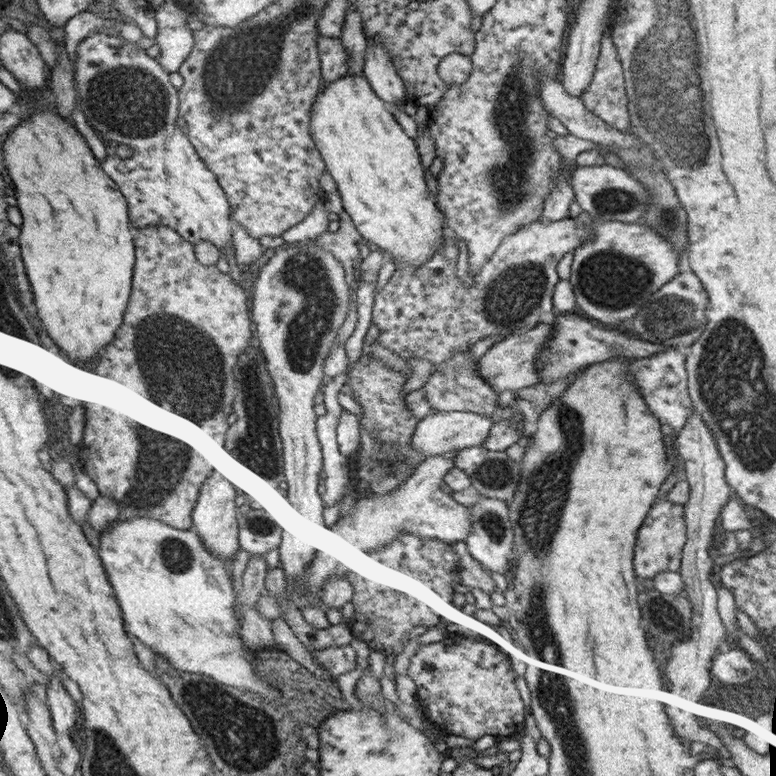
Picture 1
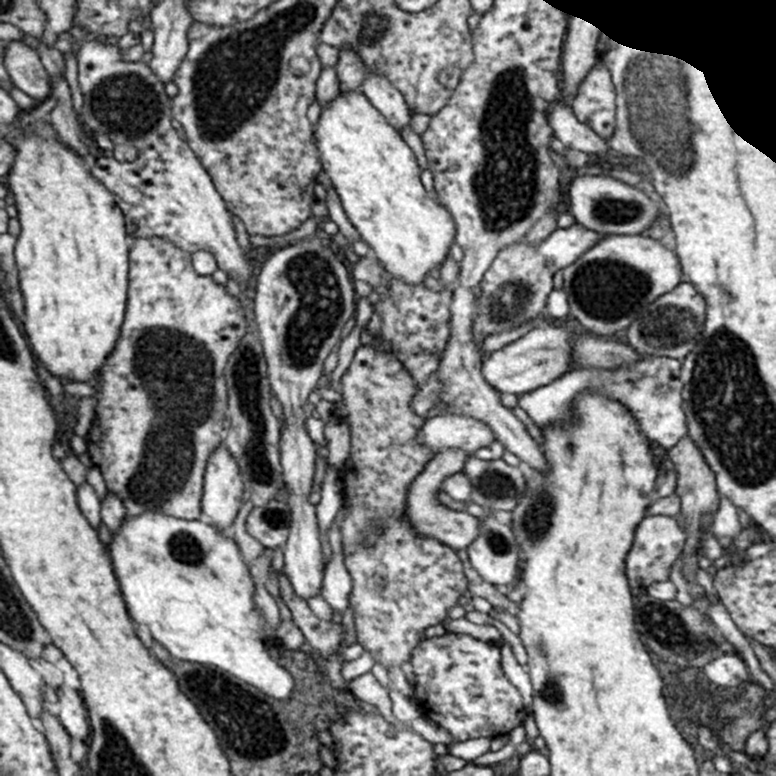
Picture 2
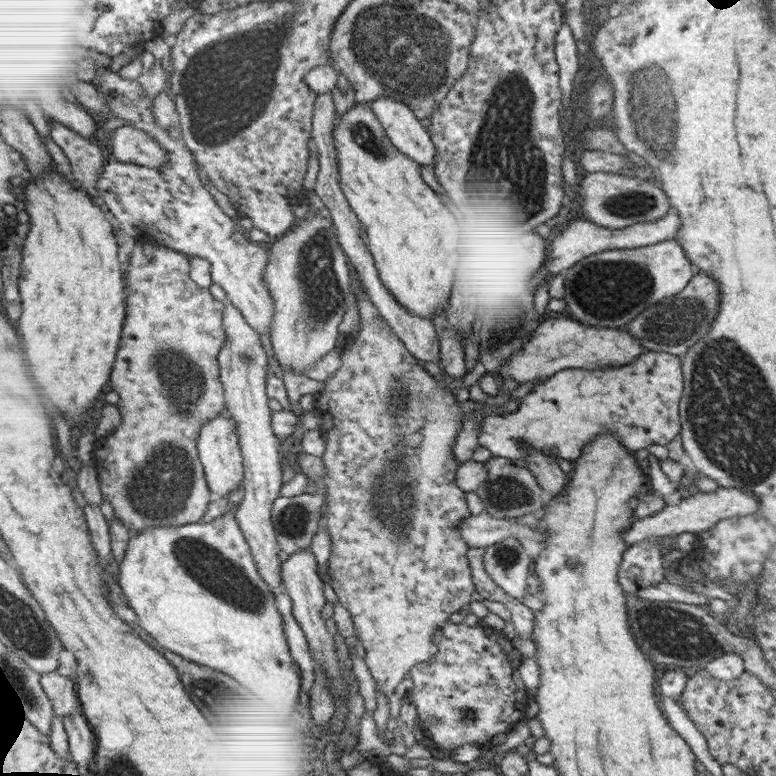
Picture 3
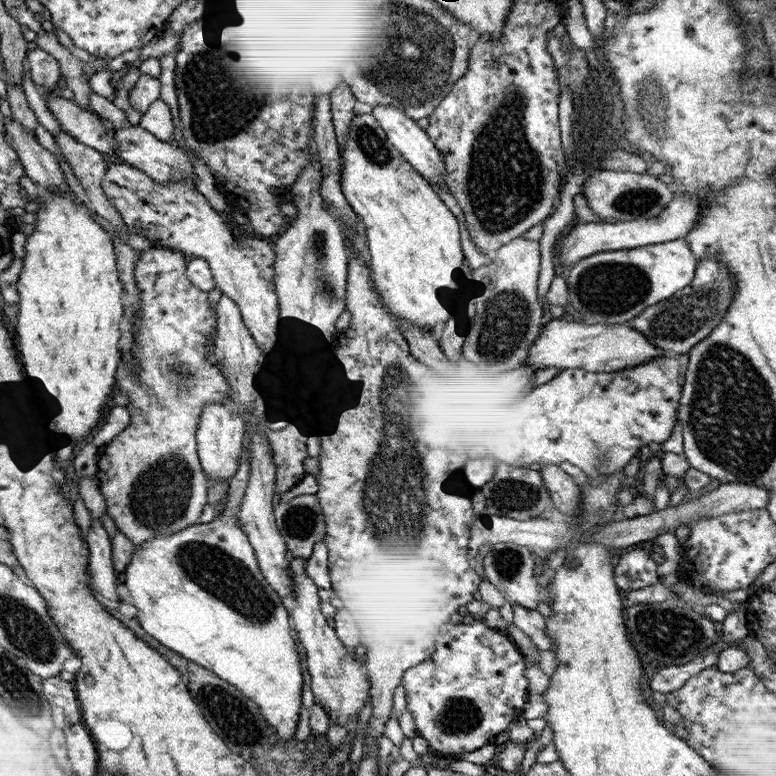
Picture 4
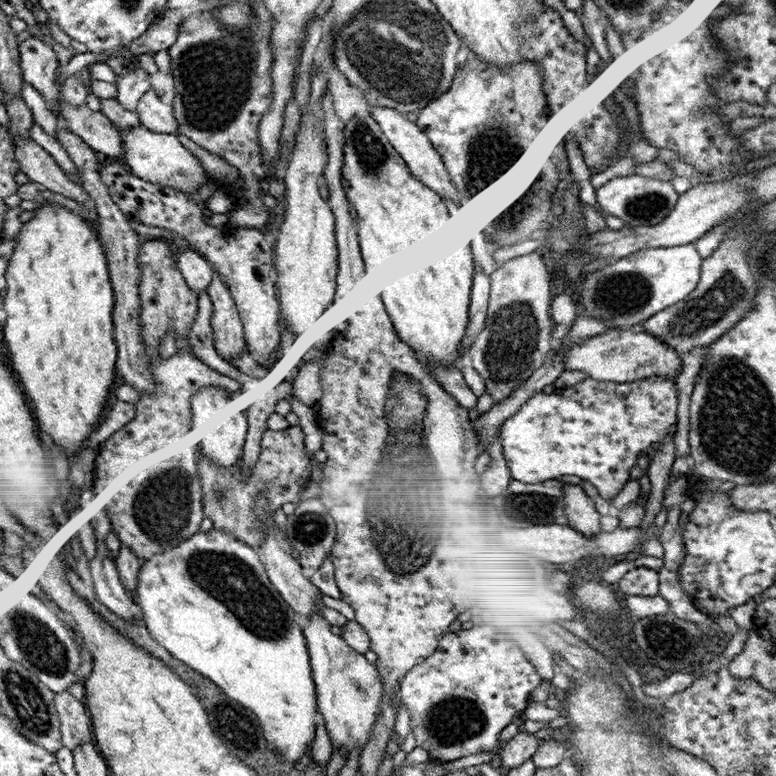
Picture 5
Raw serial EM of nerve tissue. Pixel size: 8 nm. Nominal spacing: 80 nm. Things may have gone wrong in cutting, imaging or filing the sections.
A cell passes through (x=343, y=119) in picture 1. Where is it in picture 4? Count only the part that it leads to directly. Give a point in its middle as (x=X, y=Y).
(x=413, y=243)

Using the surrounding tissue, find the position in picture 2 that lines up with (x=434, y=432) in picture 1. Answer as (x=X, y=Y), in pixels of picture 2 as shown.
(x=431, y=439)

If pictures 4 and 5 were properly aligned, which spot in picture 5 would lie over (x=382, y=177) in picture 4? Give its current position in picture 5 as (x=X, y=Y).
(x=375, y=169)

